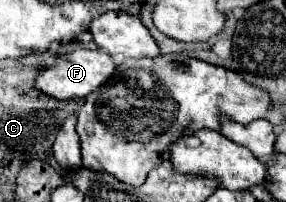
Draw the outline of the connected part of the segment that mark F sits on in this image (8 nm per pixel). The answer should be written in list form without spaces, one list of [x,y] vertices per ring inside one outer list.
[[[76,49],[64,55],[58,55],[54,65],[44,67],[38,77],[34,79],[34,89],[40,93],[52,95],[54,99],[66,101],[66,99],[82,99],[84,95],[98,89],[102,83],[106,83],[114,73],[114,61],[104,51],[88,51],[88,49]]]

